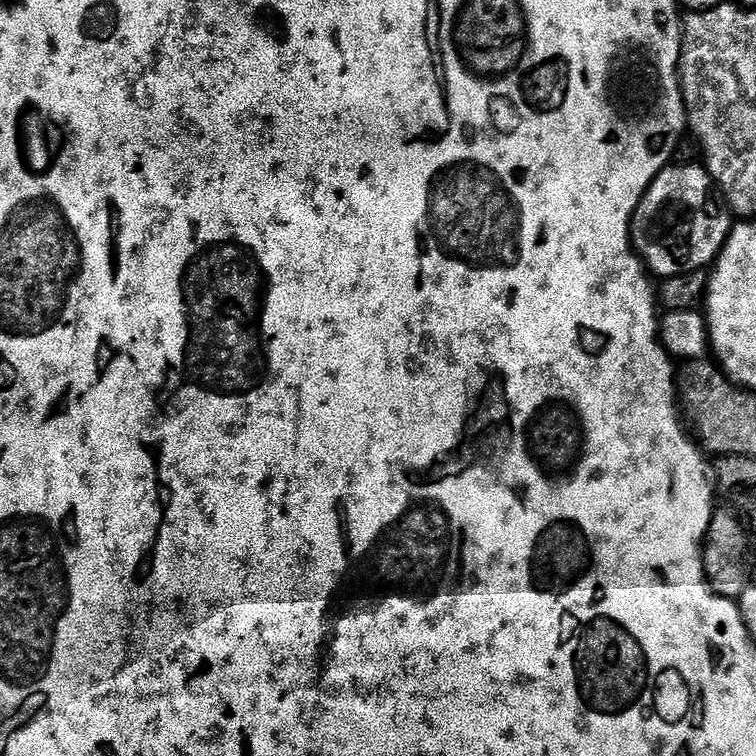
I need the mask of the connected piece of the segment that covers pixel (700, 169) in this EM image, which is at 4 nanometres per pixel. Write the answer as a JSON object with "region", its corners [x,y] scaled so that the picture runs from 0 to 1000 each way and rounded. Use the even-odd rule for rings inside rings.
{"region":[[[921,217],[877,222],[836,280],[836,332],[864,366],[935,356],[952,337],[963,308],[968,306],[970,292],[963,291],[964,282],[944,258],[942,231],[935,222]]]}

